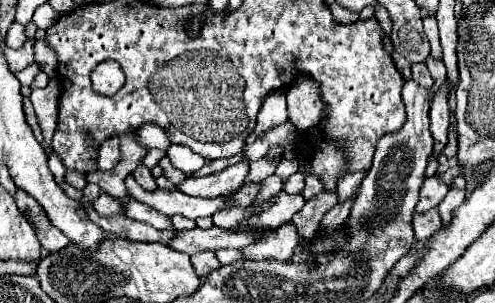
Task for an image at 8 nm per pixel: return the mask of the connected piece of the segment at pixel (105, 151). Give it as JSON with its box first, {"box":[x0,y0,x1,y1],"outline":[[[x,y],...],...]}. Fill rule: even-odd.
{"box":[97,137,119,171],"outline":[[[111,137],[99,145],[99,157],[97,167],[103,171],[111,171],[119,161],[119,139]]]}

